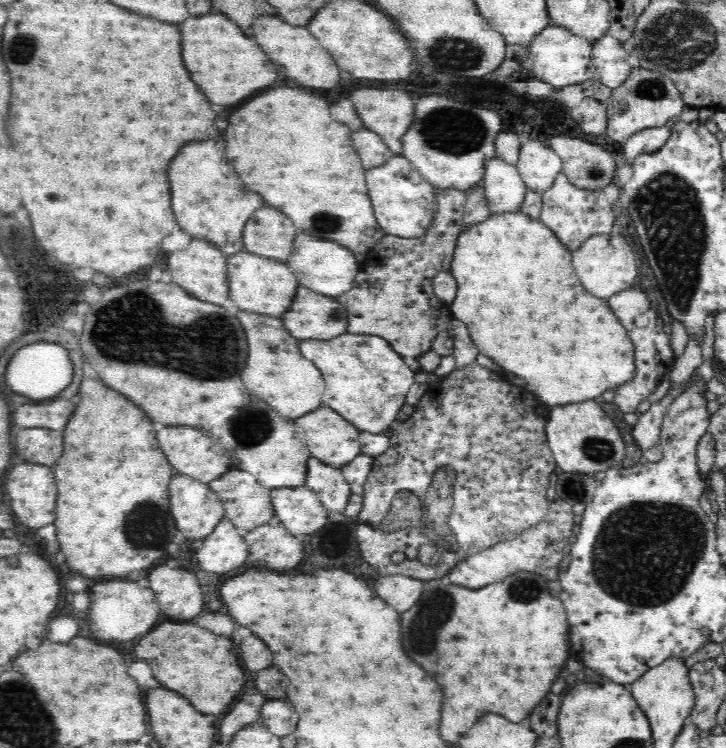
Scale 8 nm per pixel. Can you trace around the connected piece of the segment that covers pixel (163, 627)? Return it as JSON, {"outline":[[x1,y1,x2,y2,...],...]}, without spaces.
{"outline":[[164,622,138,640,138,644,134,646,134,654,142,660,148,660,156,680,162,686,184,694,190,704,204,714,224,714,230,704,236,701,236,694,244,686,244,672,240,672,232,640,226,636,216,636,204,628,200,628,196,638,196,624,188,626]]}

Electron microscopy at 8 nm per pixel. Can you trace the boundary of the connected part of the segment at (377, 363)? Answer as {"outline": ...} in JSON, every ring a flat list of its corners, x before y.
{"outline":[[345,332,330,340,299,340,299,349,322,373,326,390,322,402,360,431,377,435,388,430,414,384,415,372,385,338]]}

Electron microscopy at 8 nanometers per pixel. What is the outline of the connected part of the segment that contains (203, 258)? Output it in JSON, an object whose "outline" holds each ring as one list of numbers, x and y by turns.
{"outline":[[191,238,190,246,186,250,176,250,168,254,168,270,174,270,172,278,186,293,193,297,199,297,203,301,211,301,212,304,229,307,229,290,226,267,226,254,215,244,201,238]]}

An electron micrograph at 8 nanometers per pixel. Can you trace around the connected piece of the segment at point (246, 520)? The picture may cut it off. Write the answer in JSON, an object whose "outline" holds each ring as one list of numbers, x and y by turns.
{"outline":[[228,470,224,476,209,481,207,485,221,500,224,518,242,532,275,521,272,504,268,504,268,490,260,486,252,474]]}

